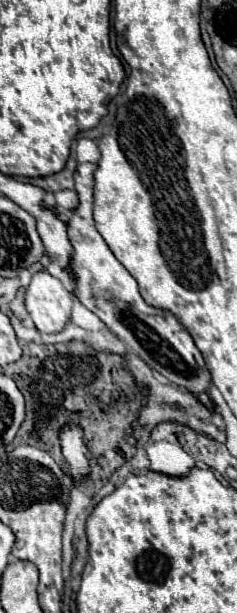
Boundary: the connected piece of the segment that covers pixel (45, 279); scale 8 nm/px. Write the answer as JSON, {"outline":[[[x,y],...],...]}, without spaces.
{"outline":[[[47,270],[31,276],[25,292],[25,306],[39,332],[61,332],[71,318],[73,296],[65,290],[61,280],[53,278]]]}

